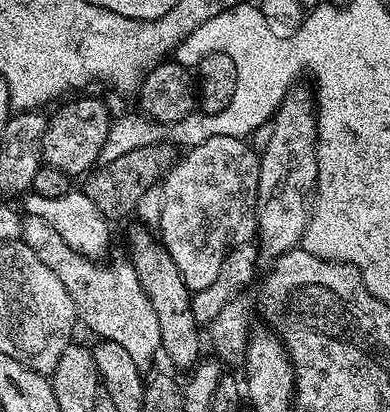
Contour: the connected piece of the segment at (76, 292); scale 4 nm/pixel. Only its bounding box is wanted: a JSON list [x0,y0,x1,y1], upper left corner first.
[20,214,161,372]

